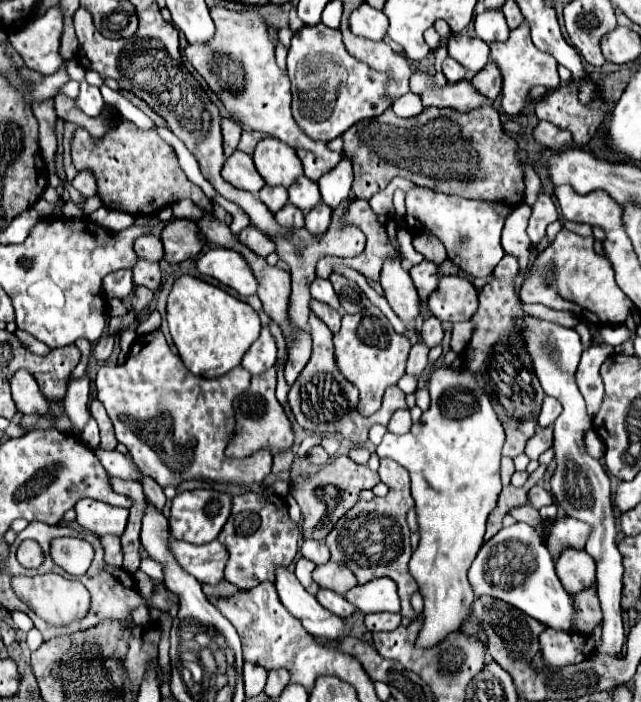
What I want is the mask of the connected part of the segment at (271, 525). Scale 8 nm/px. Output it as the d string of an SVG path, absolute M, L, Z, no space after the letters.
M255 493L233 497L231 517L219 535L219 541L229 551L225 579L243 591L249 591L263 581L273 583L277 567L289 567L293 563L301 535L302 527L289 517L287 501L283 497L261 497Z

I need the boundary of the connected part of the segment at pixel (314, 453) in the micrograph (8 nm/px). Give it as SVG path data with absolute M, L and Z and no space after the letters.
M317 445L308 451L307 458L312 464L322 465L329 460L329 455L321 445Z

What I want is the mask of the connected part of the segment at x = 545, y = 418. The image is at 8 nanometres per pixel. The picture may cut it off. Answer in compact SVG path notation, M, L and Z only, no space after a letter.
M545 397L543 401L543 409L541 409L541 415L539 415L539 425L541 427L549 427L555 423L555 419L559 417L561 413L561 403L553 397Z

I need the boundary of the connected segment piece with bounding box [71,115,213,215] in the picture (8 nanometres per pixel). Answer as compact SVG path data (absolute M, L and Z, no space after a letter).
M115 115L115 125L107 129L103 137L93 137L85 127L77 127L71 141L73 165L77 171L89 169L99 187L99 197L105 207L119 209L131 215L153 215L153 211L191 197L191 201L205 213L213 213L211 199L193 185L177 163L177 155L169 143L165 143L153 129L139 129L135 123Z

